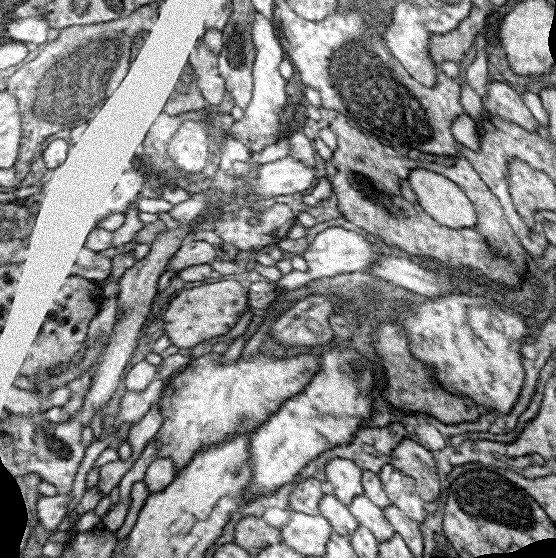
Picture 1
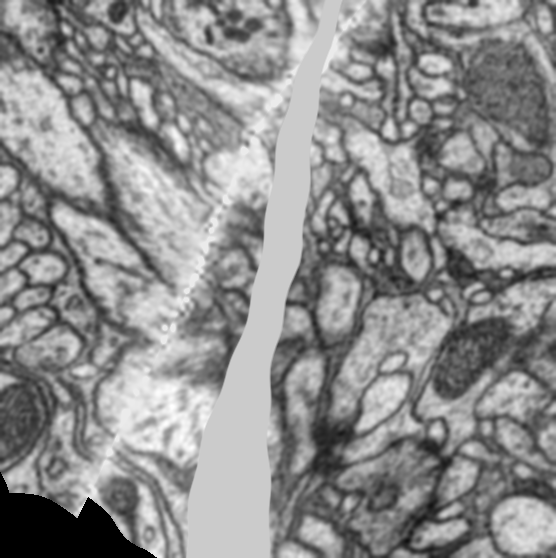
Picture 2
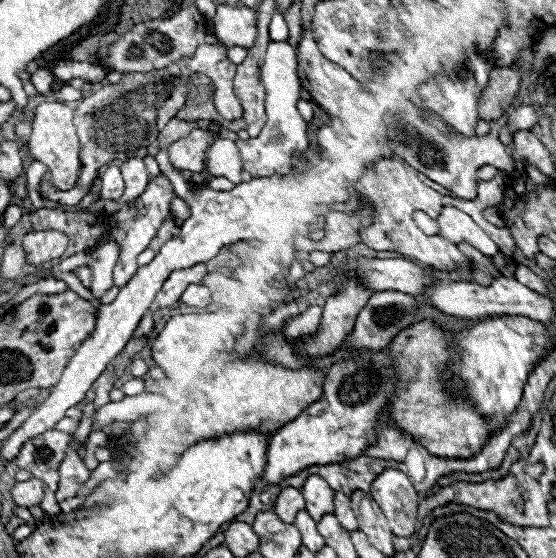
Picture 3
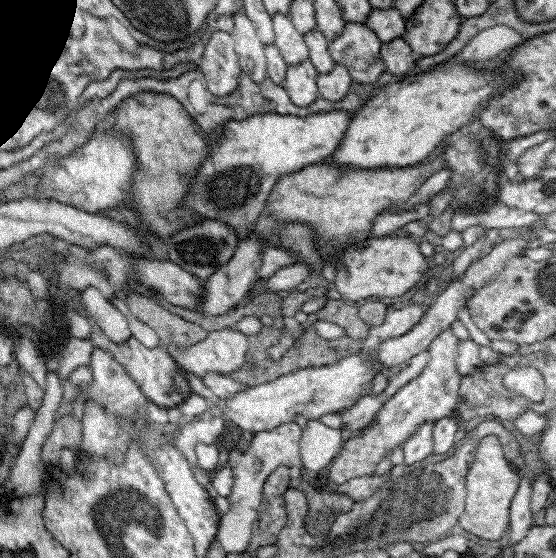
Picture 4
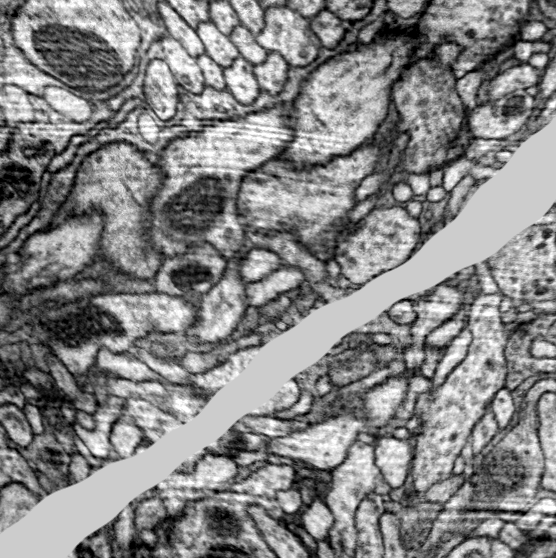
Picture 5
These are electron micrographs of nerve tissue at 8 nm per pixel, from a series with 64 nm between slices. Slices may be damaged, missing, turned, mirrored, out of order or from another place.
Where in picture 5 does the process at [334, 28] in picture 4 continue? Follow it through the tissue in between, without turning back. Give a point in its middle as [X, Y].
[250, 15]

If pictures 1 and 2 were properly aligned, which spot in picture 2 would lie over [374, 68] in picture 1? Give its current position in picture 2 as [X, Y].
[494, 358]

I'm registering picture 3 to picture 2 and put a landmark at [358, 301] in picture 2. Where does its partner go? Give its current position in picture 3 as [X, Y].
[363, 255]

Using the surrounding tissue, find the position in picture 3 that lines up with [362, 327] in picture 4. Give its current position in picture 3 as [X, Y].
[206, 279]

